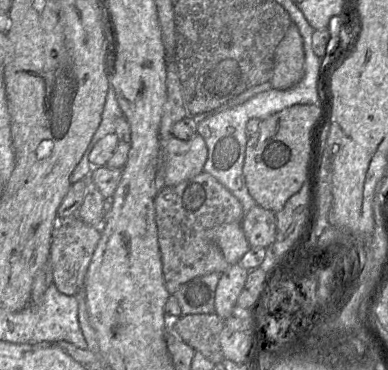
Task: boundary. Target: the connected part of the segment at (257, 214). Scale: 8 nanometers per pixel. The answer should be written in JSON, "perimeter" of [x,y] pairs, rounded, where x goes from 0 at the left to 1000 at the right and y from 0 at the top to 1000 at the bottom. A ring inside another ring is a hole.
{"perimeter":[[[668,554],[649,559],[621,597],[644,668],[693,668],[709,649],[709,573]]]}

